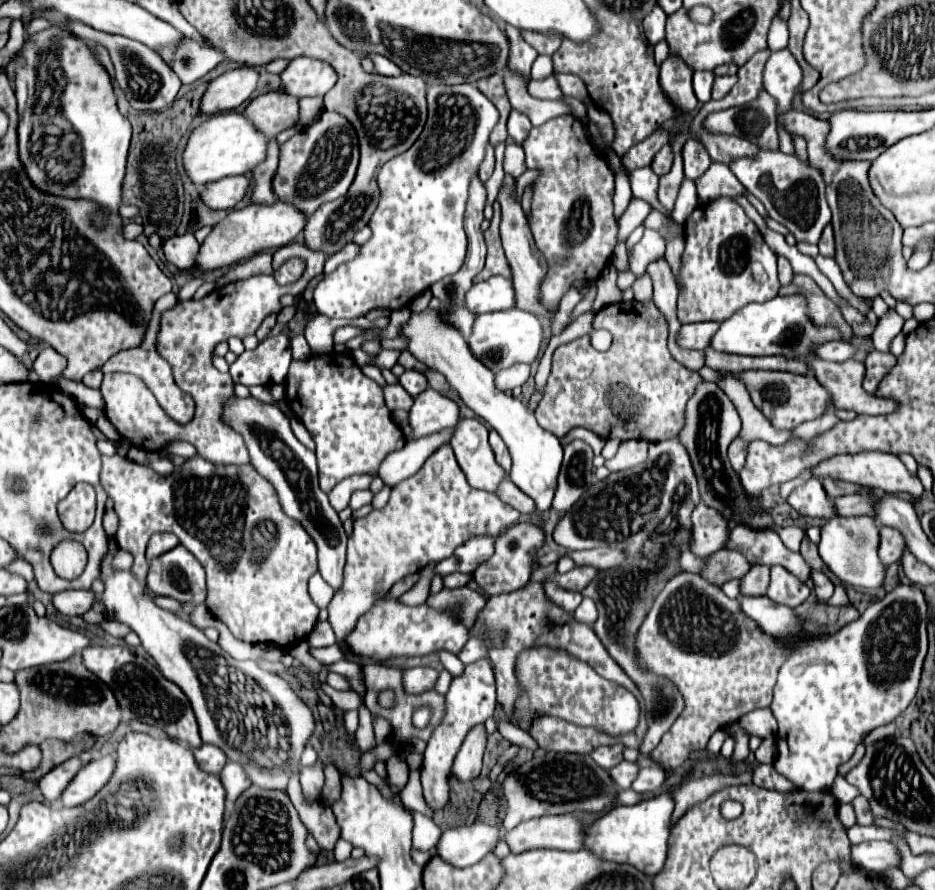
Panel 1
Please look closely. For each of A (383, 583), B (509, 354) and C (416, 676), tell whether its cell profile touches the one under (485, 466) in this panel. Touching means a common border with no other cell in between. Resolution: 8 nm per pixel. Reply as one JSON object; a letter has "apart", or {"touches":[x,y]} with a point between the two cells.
{"A":{"touches":[465,474]},"B":"apart","C":"apart"}

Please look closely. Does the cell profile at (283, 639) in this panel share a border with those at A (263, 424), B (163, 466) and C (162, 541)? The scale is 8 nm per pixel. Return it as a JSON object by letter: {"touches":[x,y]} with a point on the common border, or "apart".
{"A":{"touches":[288,515]},"B":{"touches":[160,473]},"C":{"touches":[160,532]}}

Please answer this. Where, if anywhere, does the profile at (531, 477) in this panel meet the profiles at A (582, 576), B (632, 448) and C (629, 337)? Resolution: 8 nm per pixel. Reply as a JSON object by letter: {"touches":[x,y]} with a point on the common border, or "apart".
{"A":"apart","B":"apart","C":{"touches":[543,427]}}

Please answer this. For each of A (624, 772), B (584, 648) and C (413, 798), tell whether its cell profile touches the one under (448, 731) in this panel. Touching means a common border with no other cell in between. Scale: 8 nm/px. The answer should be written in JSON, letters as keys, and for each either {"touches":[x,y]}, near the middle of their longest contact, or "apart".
{"A":"apart","B":{"touches":[494,678]},"C":{"touches":[423,793]}}

